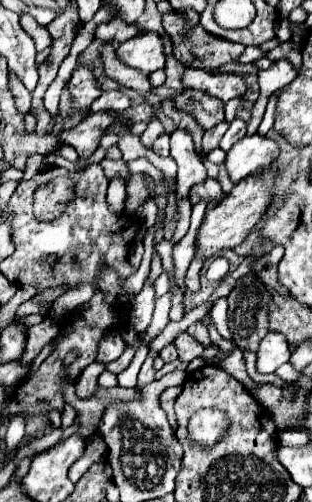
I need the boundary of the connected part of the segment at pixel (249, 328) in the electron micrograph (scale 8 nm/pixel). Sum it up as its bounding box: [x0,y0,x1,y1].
[228,272,272,352]

